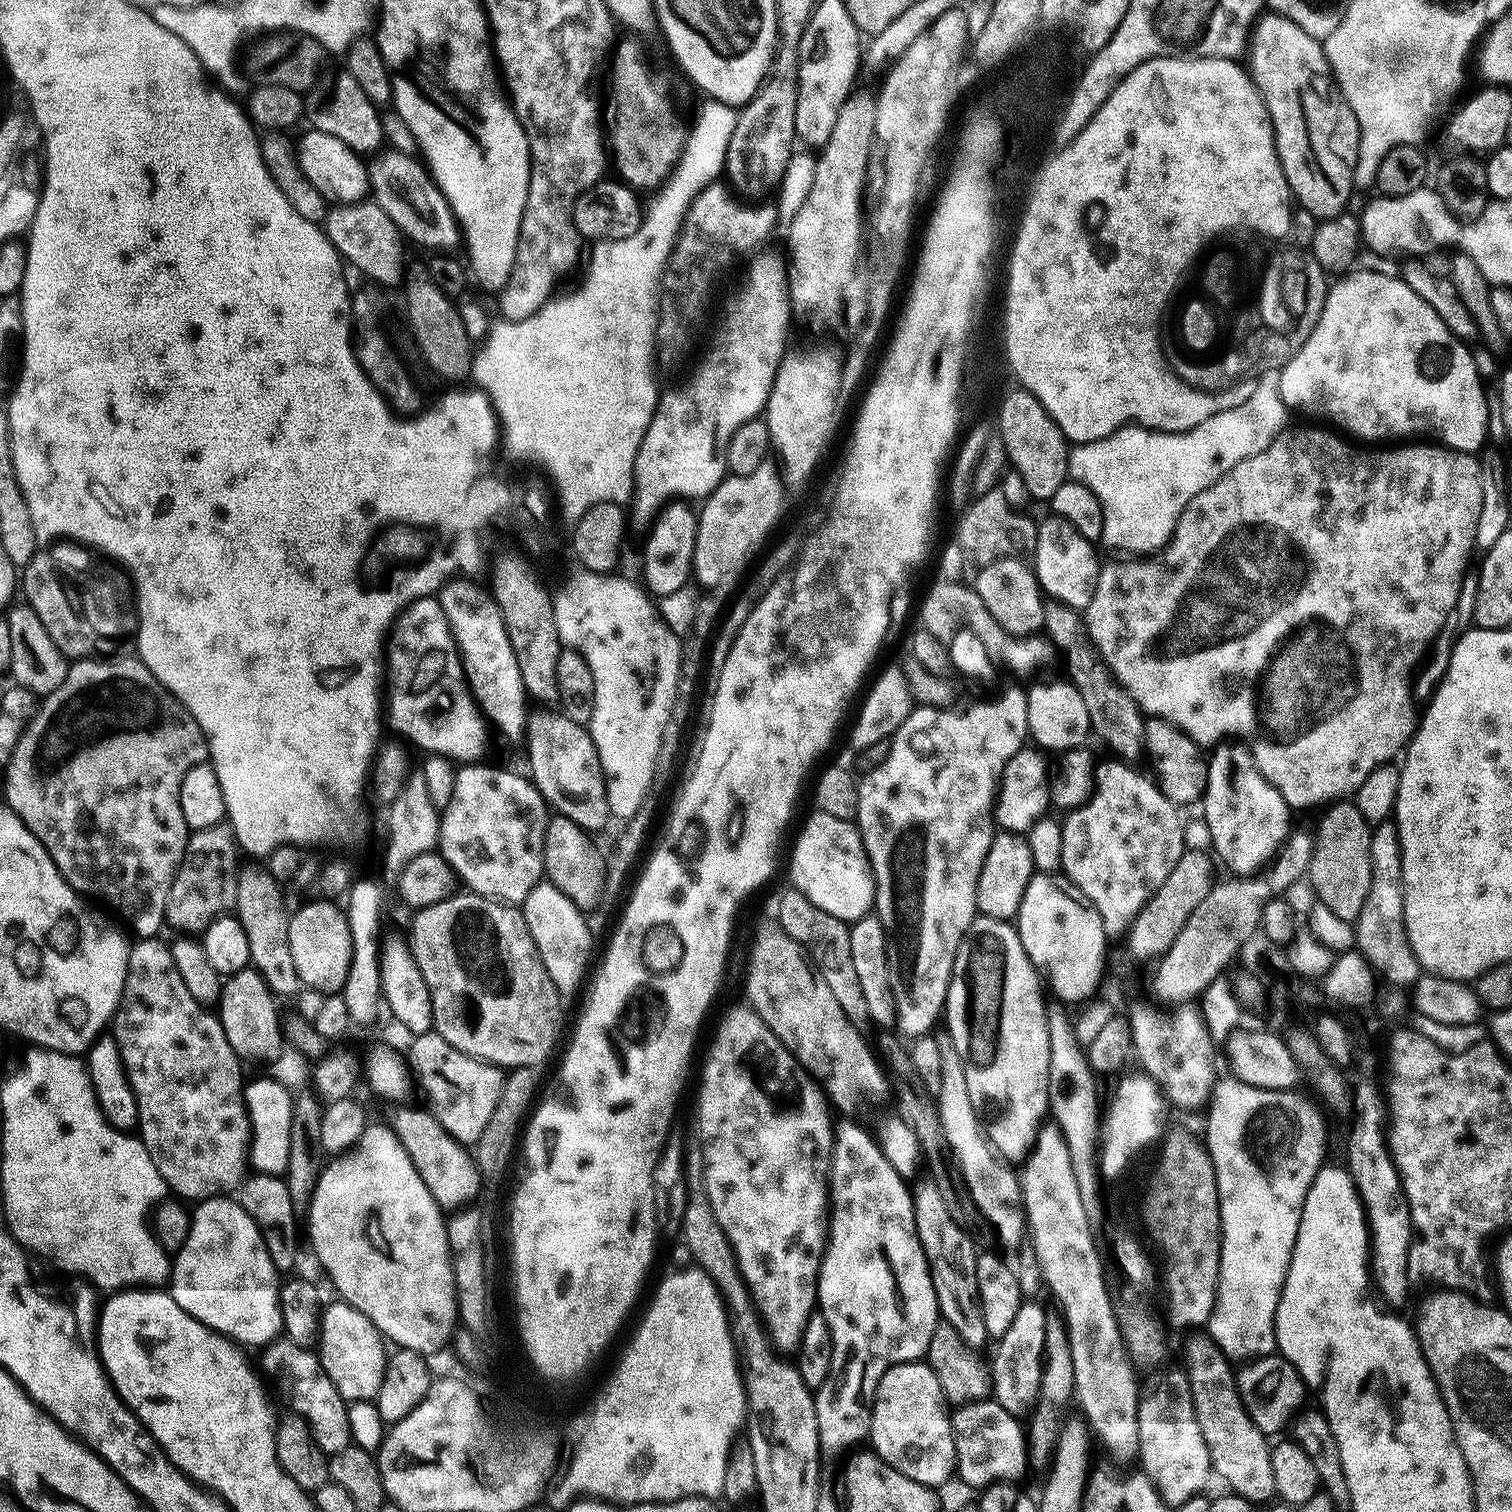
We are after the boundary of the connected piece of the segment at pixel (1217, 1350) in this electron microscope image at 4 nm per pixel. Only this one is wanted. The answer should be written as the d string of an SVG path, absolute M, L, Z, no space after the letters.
M1196 1330L1184 1344L1184 1363L1182 1368L1189 1378L1193 1392L1194 1410L1202 1437L1212 1462L1211 1471L1220 1475L1229 1484L1235 1495L1249 1500L1251 1504L1263 1506L1268 1499L1276 1496L1274 1470L1270 1466L1269 1437L1246 1414L1242 1398L1236 1389L1234 1364L1223 1350L1212 1341L1207 1331Z

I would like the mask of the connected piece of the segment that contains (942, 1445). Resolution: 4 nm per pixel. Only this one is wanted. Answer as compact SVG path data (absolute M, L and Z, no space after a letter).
M924 1362L911 1364L893 1364L882 1374L876 1391L876 1401L872 1404L872 1430L870 1433L871 1451L875 1452L894 1470L906 1474L919 1484L937 1486L944 1484L956 1472L956 1438L952 1435L952 1418L942 1390L938 1386L938 1378L934 1370Z

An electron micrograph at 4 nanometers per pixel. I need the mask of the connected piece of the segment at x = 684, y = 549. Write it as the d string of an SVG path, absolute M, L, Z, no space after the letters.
M668 502L659 509L656 521L648 532L648 541L644 544L644 580L647 591L659 598L674 594L689 583L693 575L692 559L696 545L696 521L694 508L688 502Z

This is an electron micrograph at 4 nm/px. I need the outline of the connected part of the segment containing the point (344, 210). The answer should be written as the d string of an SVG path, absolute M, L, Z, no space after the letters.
M375 202L333 203L324 215L322 227L329 242L336 247L341 257L349 265L352 263L358 271L365 272L370 279L377 280L377 282L372 282L377 285L396 283L399 285L405 279L405 237L394 226L394 222L390 222L390 218L386 218L384 211Z

